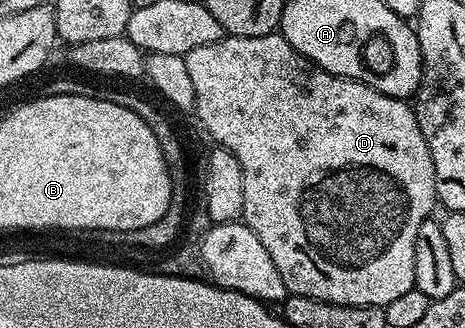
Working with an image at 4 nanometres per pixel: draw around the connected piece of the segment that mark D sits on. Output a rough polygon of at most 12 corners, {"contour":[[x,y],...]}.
{"contour":[[277,31],[184,54],[286,290],[415,287],[414,106]]}

